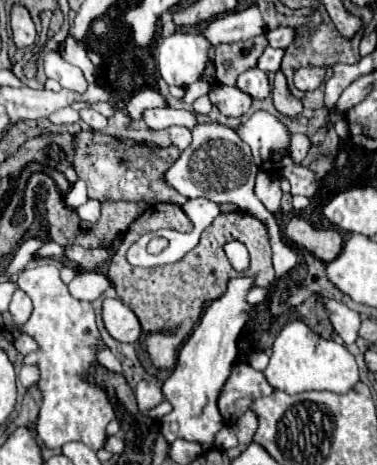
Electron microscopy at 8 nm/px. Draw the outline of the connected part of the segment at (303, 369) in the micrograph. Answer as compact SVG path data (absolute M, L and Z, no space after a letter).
M301 321L287 323L283 331L277 335L273 343L273 355L265 369L265 377L273 389L285 391L289 395L297 395L313 389L347 393L359 381L357 363L353 355L343 345L319 337Z

